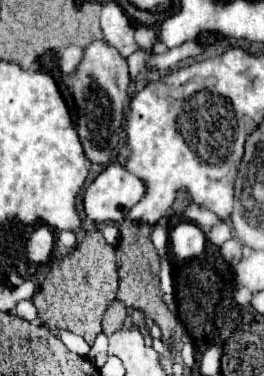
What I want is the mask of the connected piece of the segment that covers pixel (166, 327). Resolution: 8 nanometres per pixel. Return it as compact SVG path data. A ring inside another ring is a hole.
M124 221L120 225L120 241L116 245L116 265L118 265L118 289L124 295L124 303L128 307L140 309L146 313L146 317L154 319L154 323L162 331L162 341L170 343L174 329L179 323L176 313L168 309L164 303L164 293L160 289L160 263L158 263L158 251L154 249L150 237L148 237L150 225L140 225L136 221Z

